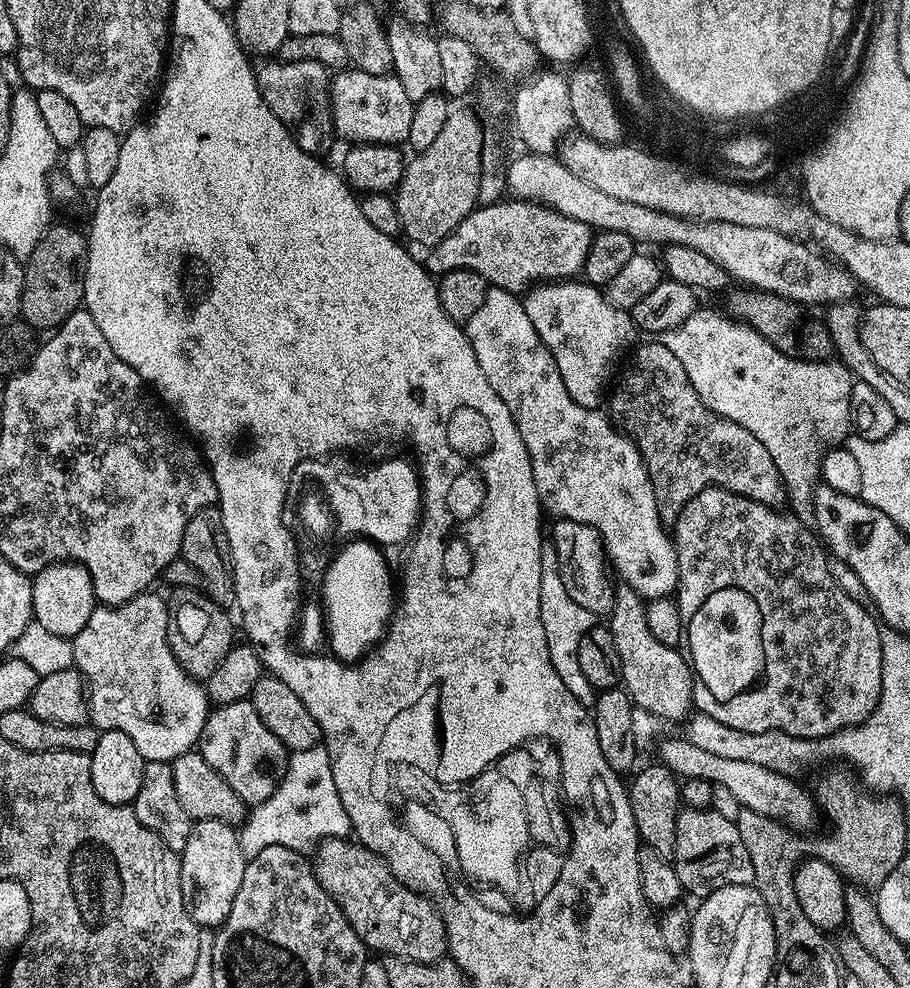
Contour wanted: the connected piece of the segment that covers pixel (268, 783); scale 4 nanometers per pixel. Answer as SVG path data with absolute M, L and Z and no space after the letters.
M251 699L213 707L200 735L198 751L214 770L218 770L218 774L222 774L222 778L226 778L226 782L230 782L230 790L234 790L234 794L248 806L266 802L266 798L278 790L290 755L287 746L270 734L266 722L258 718L258 710L254 710Z

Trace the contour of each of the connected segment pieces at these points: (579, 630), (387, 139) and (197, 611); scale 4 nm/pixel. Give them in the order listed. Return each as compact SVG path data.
M550 542L542 546L542 590L540 591L540 605L542 606L542 630L546 630L546 646L550 650L550 662L554 662L554 670L558 670L558 678L566 685L566 690L578 698L586 706L596 703L597 690L582 674L578 650L582 636L594 626L594 618L590 610L582 610L570 594L566 594L566 586L562 583L562 574L558 570L558 554Z
M349 67L331 77L332 127L335 135L352 144L403 145L410 134L410 118L414 102L406 98L402 82L394 74L371 76Z
M174 588L168 606L168 641L174 658L196 680L207 682L210 674L218 670L222 658L234 647L232 620L225 609L216 604L203 591L195 588Z

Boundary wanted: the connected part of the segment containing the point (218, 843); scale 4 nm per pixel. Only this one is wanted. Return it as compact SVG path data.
M197 820L193 823L190 838L186 838L186 846L179 853L179 858L184 905L190 918L201 929L219 928L234 906L234 894L238 894L242 886L246 861L242 854L239 831L221 820Z

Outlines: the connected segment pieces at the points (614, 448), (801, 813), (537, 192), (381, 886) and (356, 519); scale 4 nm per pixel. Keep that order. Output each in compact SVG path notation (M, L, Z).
M489 287L482 306L474 318L466 322L466 331L474 358L478 358L482 374L486 374L486 382L490 382L502 402L506 402L518 426L518 434L522 434L522 442L530 454L541 509L547 515L549 512L552 518L582 522L599 530L611 567L624 579L621 581L643 596L645 601L671 597L680 587L676 545L669 529L668 532L664 529L667 528L665 521L658 514L654 486L636 443L624 435L600 408L578 406L578 402L570 398L550 350L542 338L538 338L538 330L534 330L534 322L530 322L523 299L517 293Z
M687 739L659 741L660 756L665 768L675 772L680 778L706 778L711 780L717 788L730 790L734 798L738 798L741 809L749 812L757 812L771 820L778 820L787 828L800 834L808 834L813 831L818 817L818 805L813 793L808 792L800 784L795 784L791 775L766 770L766 766L754 766L754 762L737 762L731 758L718 758L714 754L706 754L698 746L689 743Z
M523 154L512 165L507 165L507 191L517 200L530 200L553 208L587 224L593 230L609 232L618 230L637 245L684 244L693 247L706 258L725 269L733 281L750 288L784 296L805 306L848 302L858 291L856 279L841 265L821 254L815 247L794 240L774 230L762 230L758 226L738 226L721 220L690 220L670 216L634 202L622 202L603 190L594 190L590 182L582 182L578 174L570 174L566 166L552 154Z
M348 838L321 840L314 855L314 871L322 890L326 890L342 914L346 914L365 948L373 953L385 952L383 955L388 958L423 964L445 959L448 939L444 912L436 909L429 897L402 886L370 849Z
M389 458L366 469L342 472L342 492L339 498L344 507L344 528L354 538L368 539L380 546L405 542L415 533L423 507L423 489L419 471L408 459Z

